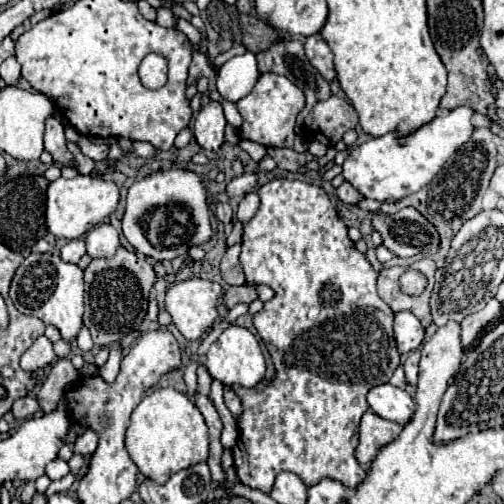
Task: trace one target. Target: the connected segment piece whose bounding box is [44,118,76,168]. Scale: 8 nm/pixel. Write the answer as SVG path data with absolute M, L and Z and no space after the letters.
M48 118L48 120L46 120L44 150L50 152L50 156L54 158L54 164L76 168L76 160L74 160L72 152L70 152L68 146L66 146L66 138L64 138L62 124L60 124L56 118Z

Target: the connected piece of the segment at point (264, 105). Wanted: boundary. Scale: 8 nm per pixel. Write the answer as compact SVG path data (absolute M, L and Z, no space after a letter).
M266 72L260 76L256 86L248 96L236 102L236 108L242 116L242 126L238 128L238 136L258 142L266 148L292 148L296 132L296 116L304 108L304 94L294 82L290 82L286 76L278 76L274 72Z

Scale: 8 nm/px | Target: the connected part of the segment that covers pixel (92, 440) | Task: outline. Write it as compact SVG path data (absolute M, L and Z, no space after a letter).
M86 430L82 436L78 436L78 440L74 442L74 454L80 456L90 456L96 450L98 444L98 434L94 430Z

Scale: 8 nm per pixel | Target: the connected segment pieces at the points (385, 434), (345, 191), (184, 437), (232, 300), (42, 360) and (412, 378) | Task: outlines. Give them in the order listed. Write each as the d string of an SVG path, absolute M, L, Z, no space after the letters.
M368 410L360 420L360 442L354 450L356 460L362 466L370 464L370 458L374 458L374 454L378 454L378 446L392 442L400 432L402 432L400 424L384 420Z
M344 182L342 186L338 186L338 198L342 200L342 202L346 202L346 204L356 204L356 202L360 202L362 200L362 196L348 184L348 182Z
M152 388L132 412L130 426L126 430L126 448L146 478L166 484L174 472L206 462L208 426L200 410L188 400L186 394L172 388Z
M232 286L228 292L224 292L224 296L222 296L222 300L224 300L224 304L228 306L228 304L240 304L240 302L246 302L246 304L250 304L250 302L254 302L258 298L258 292L256 292L256 288L252 288L252 286Z
M40 336L34 346L30 350L26 350L26 354L22 354L20 358L20 366L28 372L32 370L38 370L38 368L44 368L46 364L52 364L56 358L54 354L54 346L52 342L46 338L46 336Z
M414 350L408 354L408 358L404 362L404 374L406 374L406 382L410 386L416 386L416 380L418 380L418 358L420 358L420 350Z

